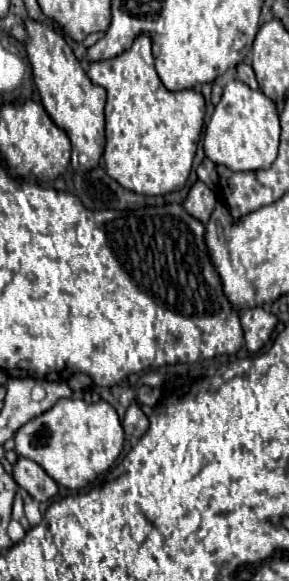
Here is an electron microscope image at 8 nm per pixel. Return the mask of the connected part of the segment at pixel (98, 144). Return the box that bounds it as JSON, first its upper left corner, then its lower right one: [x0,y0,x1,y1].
[24,18,106,172]

